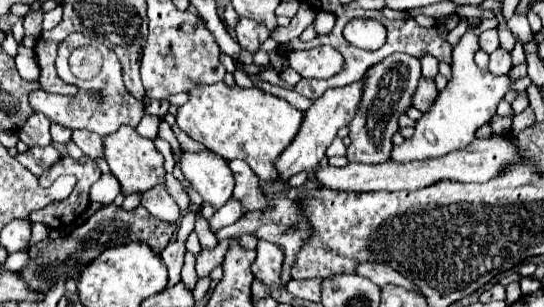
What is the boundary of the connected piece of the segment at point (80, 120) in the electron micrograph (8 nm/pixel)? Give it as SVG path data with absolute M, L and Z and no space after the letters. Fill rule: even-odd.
M71 33L59 47L59 55L57 55L57 71L59 71L59 77L65 81L65 83L73 83L79 87L79 93L75 97L65 97L65 95L55 95L55 93L45 93L45 91L33 91L29 93L29 103L31 107L37 111L37 113L43 113L45 117L49 117L53 123L59 123L63 127L69 127L69 129L87 129L87 131L95 131L99 135L109 135L113 131L117 131L121 125L131 125L131 127L137 127L141 117L145 115L145 105L141 99L133 99L133 95L129 95L129 91L125 91L125 85L123 85L123 77L121 77L121 63L117 59L117 55L107 49L105 45L97 43L97 49L103 53L103 69L101 73L91 79L91 81L83 81L83 79L77 79L71 69L69 69L69 55L73 49L85 45L87 39L85 35L81 33ZM93 93L101 93L105 97L103 103L97 103L93 99Z

